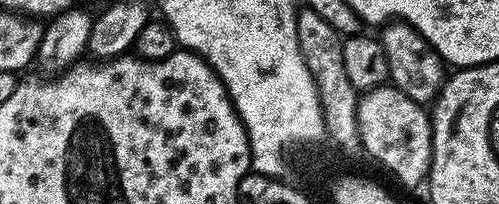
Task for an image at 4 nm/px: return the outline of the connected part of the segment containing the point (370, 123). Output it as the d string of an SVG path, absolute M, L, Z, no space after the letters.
M382 86L360 93L357 121L364 155L378 160L395 179L407 187L424 185L433 160L433 121L430 113L398 88Z

